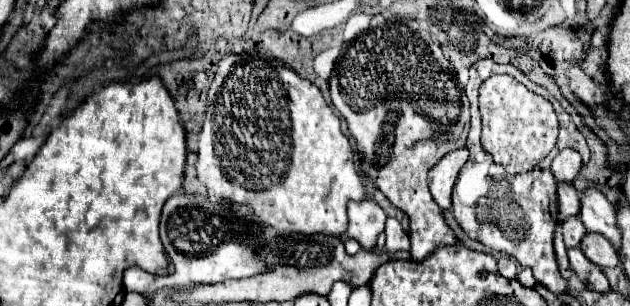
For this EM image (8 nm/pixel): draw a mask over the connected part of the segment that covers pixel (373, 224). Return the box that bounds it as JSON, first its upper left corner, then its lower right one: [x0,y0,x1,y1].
[347,200,387,250]

